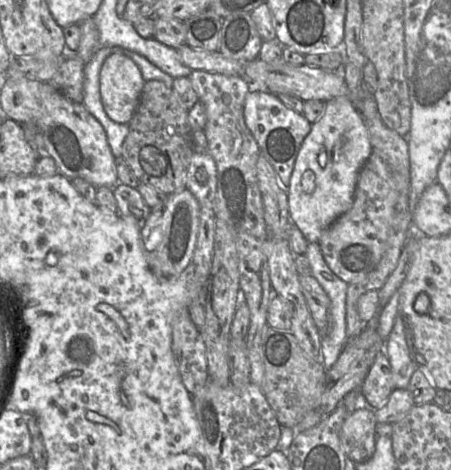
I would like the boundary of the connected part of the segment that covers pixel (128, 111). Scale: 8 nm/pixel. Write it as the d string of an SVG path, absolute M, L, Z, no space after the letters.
M113 53L102 64L99 82L102 105L108 117L116 123L128 124L145 83L139 67L126 55Z

